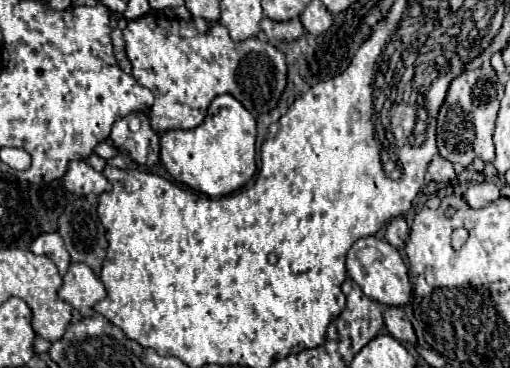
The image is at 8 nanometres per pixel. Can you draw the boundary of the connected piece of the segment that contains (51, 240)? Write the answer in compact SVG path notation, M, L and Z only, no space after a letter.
M42 233L40 237L36 237L32 241L30 251L34 255L46 255L48 259L52 259L52 263L58 267L60 275L64 275L68 271L70 255L64 249L64 243L62 243L62 239L60 239L58 233Z

